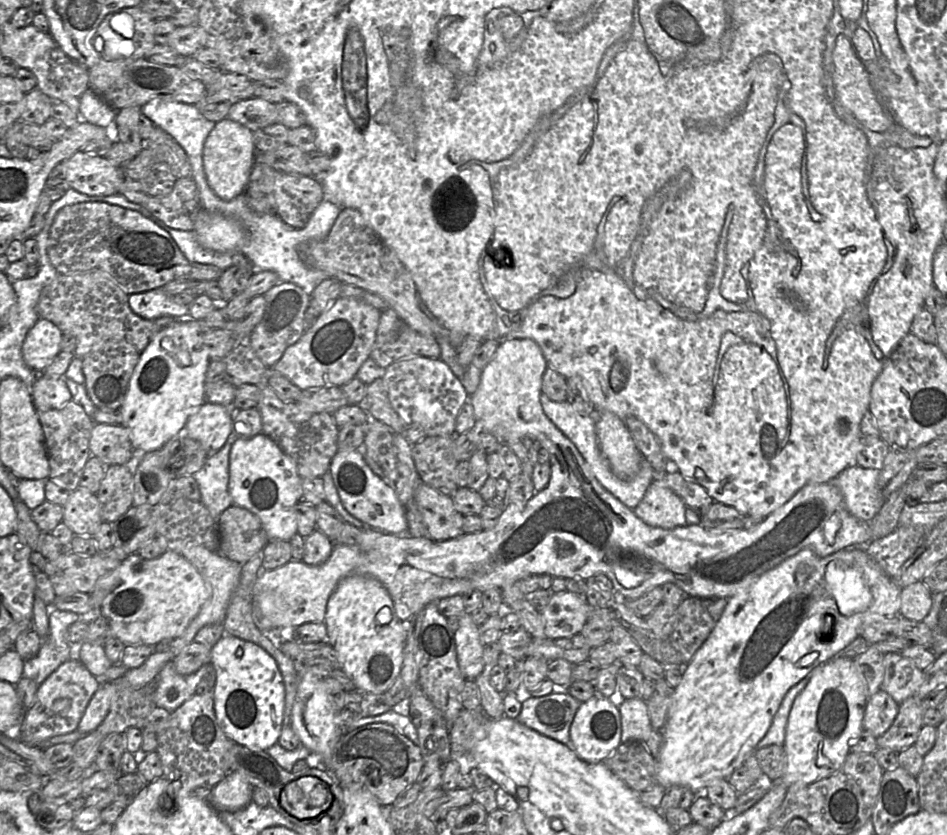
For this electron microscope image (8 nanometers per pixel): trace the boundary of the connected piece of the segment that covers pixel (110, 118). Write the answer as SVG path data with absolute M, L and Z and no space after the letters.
M87 89L80 98L80 119L91 124L112 129L117 111L93 89Z

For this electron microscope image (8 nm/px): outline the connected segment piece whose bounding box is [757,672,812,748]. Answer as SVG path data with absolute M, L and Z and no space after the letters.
M812 672L792 688L790 688L790 690L786 693L777 712L773 717L768 731L757 744L757 748L763 748L770 745L783 746L786 736L786 725L793 702L797 695L806 687L811 677Z

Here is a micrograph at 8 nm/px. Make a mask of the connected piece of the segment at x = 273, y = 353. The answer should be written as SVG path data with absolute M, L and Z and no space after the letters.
M279 282L264 297L266 306L263 317L255 326L248 342L262 363L267 368L272 368L285 350L295 344L305 332L305 312L309 307L309 295L293 283Z

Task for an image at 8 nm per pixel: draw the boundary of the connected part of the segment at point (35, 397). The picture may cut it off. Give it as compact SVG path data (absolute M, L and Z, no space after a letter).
M39 374L30 386L30 394L36 411L62 408L72 399L64 376Z

